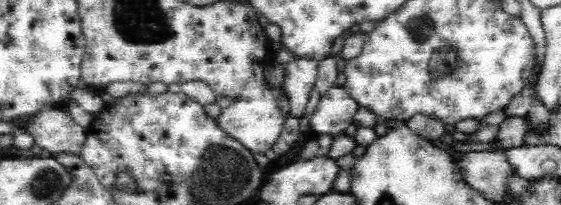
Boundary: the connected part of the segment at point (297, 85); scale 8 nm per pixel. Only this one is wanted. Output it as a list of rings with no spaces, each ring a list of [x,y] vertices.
[[[301,58],[283,65],[281,90],[289,102],[288,116],[302,117],[317,77],[318,62],[315,60]]]

